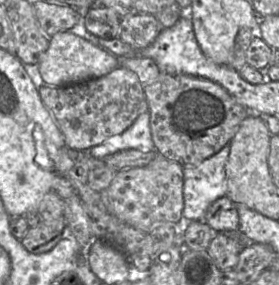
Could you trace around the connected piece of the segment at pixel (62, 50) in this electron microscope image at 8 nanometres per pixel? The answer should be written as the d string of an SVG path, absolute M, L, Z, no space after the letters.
M64 31L50 37L49 47L38 64L38 70L46 85L61 87L100 78L118 66L119 59L112 53L80 36L78 31Z

